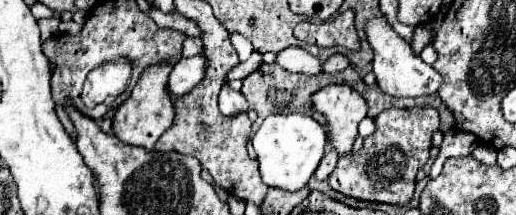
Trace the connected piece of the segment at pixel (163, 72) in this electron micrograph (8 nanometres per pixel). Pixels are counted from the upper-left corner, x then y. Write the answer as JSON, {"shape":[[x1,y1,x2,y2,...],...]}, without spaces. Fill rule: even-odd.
{"shape":[[157,65,157,67,145,69,143,77,131,91,129,99,125,103,121,103,113,115,111,131,117,139,121,139,127,145,135,145,135,147,153,151,155,141,171,127,173,117,175,117,173,99,167,93,167,73,169,71,171,71,171,65]]}

